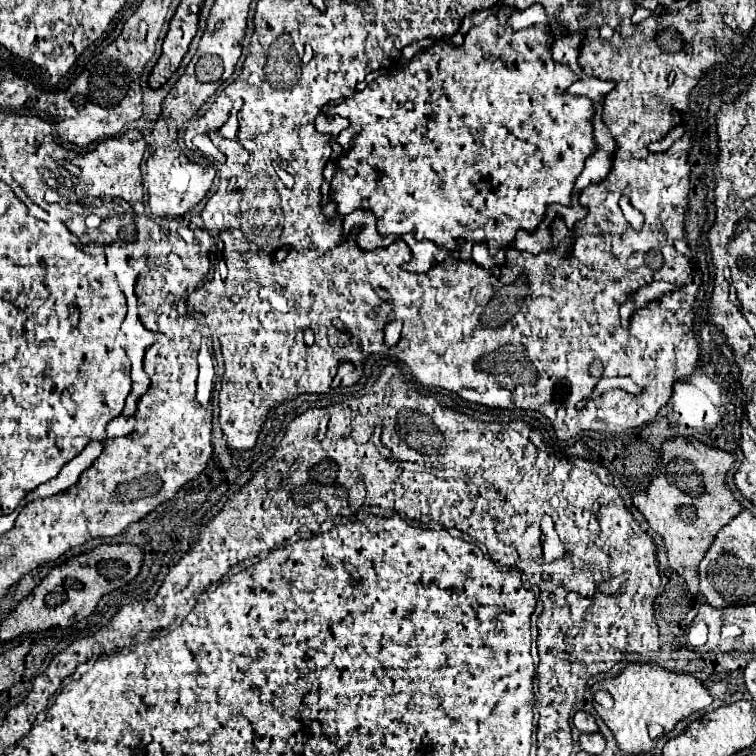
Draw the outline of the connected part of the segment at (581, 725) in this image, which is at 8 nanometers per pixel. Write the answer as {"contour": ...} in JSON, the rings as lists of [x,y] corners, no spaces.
{"contour":[[[578,711],[574,715],[574,725],[576,725],[576,729],[580,733],[596,733],[598,731],[598,725],[596,725],[594,717],[590,713],[586,713],[586,711]]]}

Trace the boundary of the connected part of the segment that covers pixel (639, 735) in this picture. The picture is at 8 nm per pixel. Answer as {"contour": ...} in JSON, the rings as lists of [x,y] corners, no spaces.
{"contour":[[[654,663],[650,665],[628,665],[618,677],[606,679],[590,688],[593,694],[593,705],[596,713],[604,719],[608,729],[614,733],[618,749],[624,755],[646,755],[656,749],[654,741],[650,741],[676,727],[678,721],[688,715],[708,707],[712,703],[706,687],[692,675],[672,673]]]}

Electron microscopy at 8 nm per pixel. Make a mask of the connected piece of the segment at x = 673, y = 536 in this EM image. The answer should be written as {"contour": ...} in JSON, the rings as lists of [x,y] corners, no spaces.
{"contour":[[[678,437],[678,439],[666,441],[662,445],[662,459],[660,459],[662,471],[652,477],[648,491],[634,493],[634,497],[632,497],[634,507],[644,515],[648,525],[664,539],[668,565],[672,571],[676,571],[678,575],[684,577],[692,595],[698,595],[698,565],[700,565],[702,557],[706,555],[706,551],[710,549],[716,533],[742,511],[742,505],[736,501],[734,493],[730,491],[730,487],[726,483],[726,475],[732,469],[734,461],[736,461],[734,455],[730,455],[722,449],[712,449],[696,439]]]}

